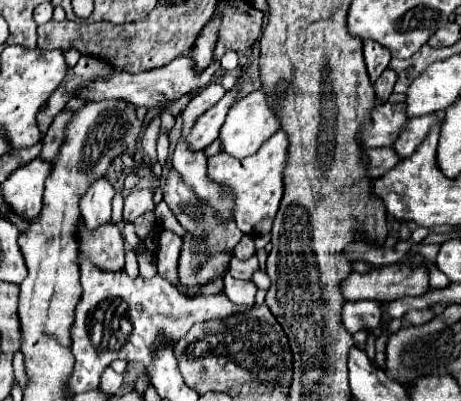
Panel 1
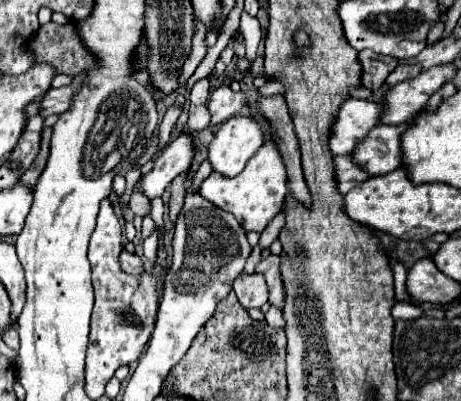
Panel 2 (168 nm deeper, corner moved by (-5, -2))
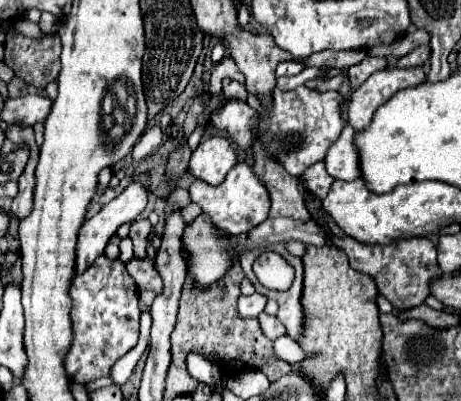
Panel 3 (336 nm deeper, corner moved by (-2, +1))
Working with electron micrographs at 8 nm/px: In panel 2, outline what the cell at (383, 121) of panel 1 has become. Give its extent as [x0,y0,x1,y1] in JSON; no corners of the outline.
[330,98,382,156]

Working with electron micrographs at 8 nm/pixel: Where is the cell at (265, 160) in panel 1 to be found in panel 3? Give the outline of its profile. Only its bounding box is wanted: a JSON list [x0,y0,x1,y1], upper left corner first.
[189,163,269,235]

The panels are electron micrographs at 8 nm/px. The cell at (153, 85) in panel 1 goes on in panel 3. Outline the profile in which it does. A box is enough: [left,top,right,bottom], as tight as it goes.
[1,95,53,125]

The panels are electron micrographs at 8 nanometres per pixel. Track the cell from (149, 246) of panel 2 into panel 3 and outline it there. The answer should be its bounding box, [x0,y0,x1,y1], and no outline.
[111,309,152,385]

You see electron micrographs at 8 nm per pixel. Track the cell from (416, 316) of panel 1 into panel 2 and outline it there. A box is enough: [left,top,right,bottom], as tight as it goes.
[392,302,422,320]

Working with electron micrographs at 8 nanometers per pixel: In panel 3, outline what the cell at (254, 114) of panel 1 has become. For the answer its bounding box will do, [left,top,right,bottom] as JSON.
[189,137,237,185]

